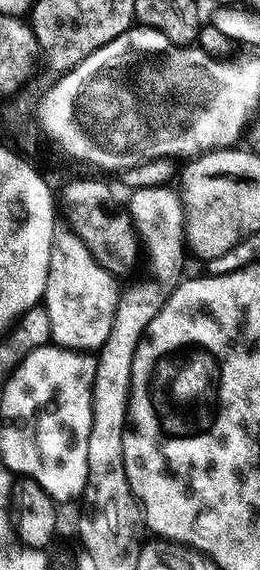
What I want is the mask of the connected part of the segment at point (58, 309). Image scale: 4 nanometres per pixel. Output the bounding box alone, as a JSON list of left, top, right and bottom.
[43,229,119,353]

